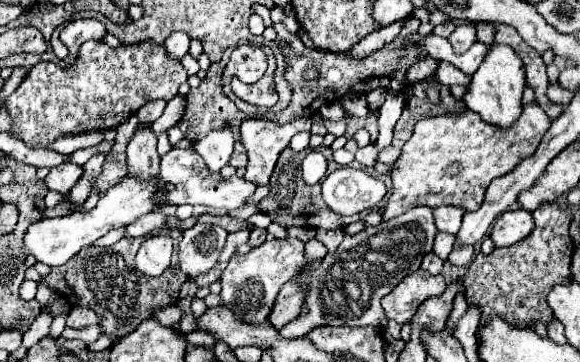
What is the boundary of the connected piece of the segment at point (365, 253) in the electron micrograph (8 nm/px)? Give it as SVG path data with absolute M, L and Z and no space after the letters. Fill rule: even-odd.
M415 207L401 217L383 221L377 227L367 227L357 235L345 235L333 255L325 255L323 263L311 271L311 287L307 287L307 333L323 325L349 327L379 327L387 329L387 317L381 299L395 289L407 275L419 269L421 259L431 251L437 227L433 223L431 207ZM357 265L373 265L373 275L357 279Z

